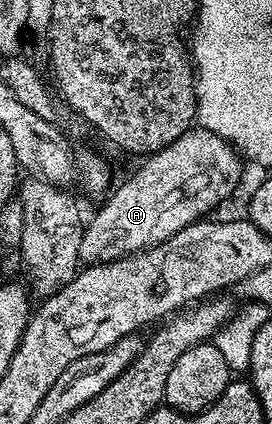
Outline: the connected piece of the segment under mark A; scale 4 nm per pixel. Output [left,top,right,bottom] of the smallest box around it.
[79,127,243,266]

